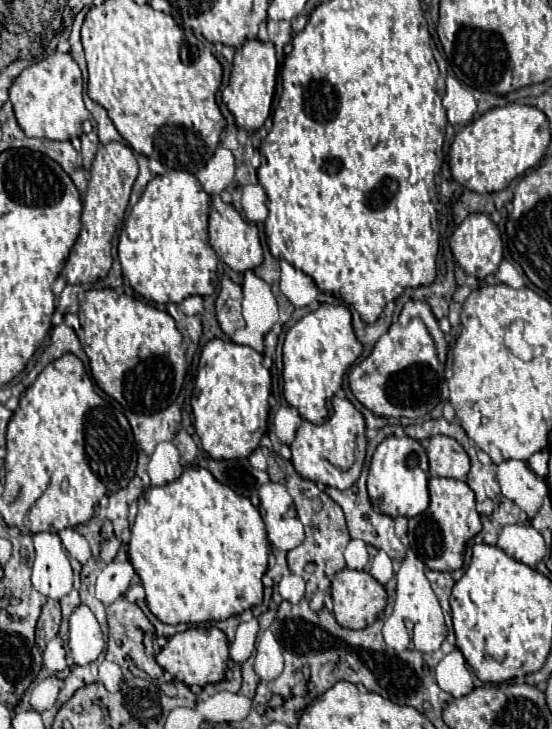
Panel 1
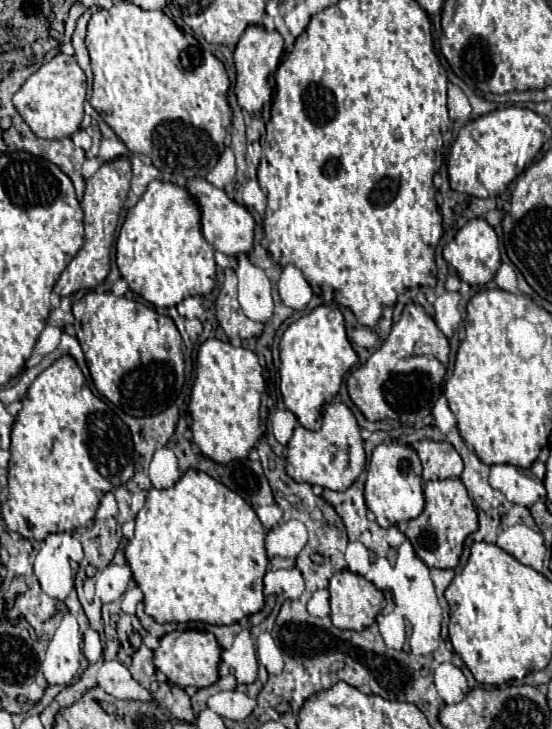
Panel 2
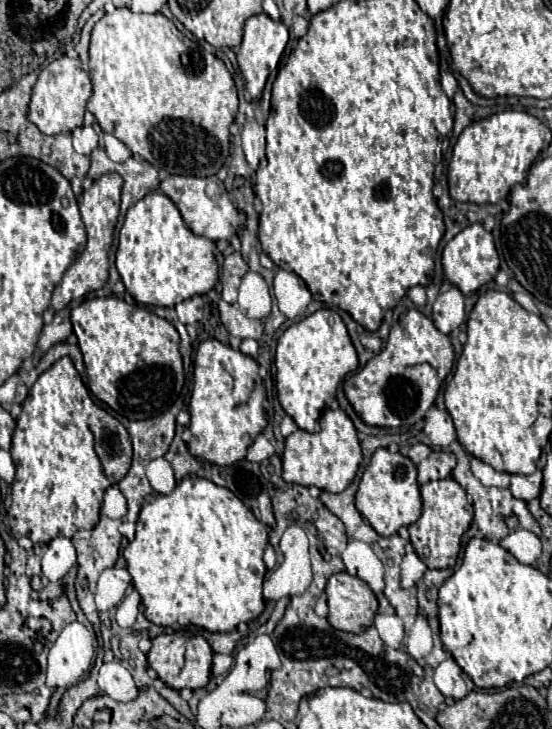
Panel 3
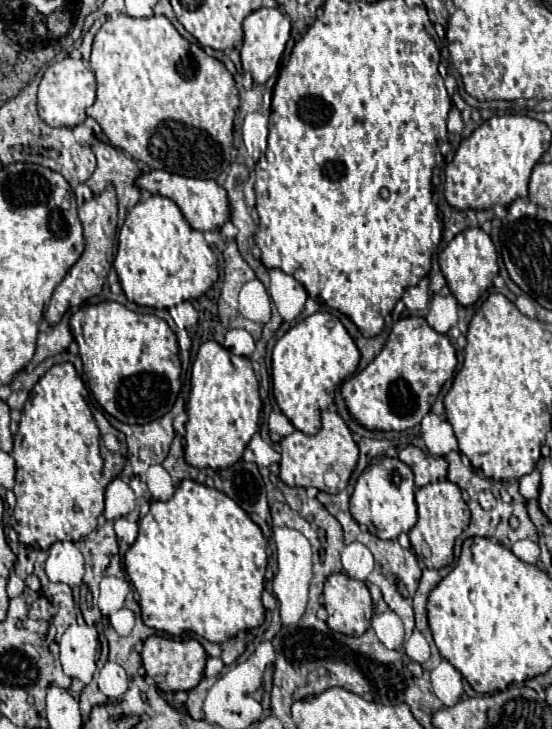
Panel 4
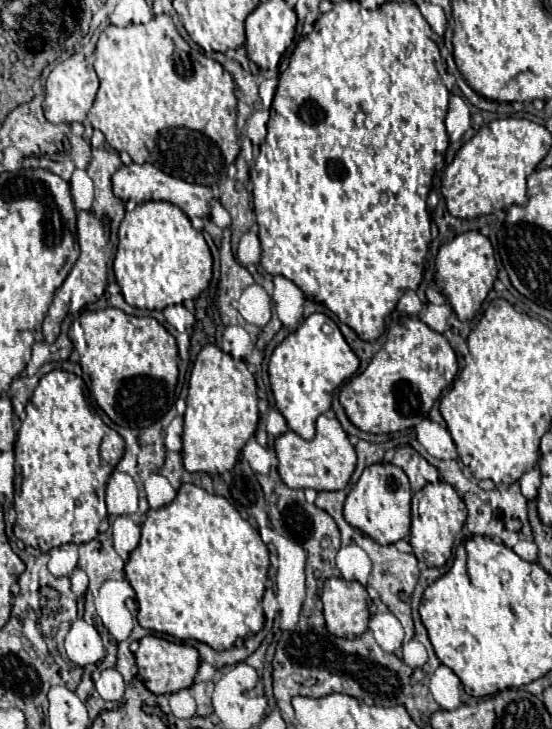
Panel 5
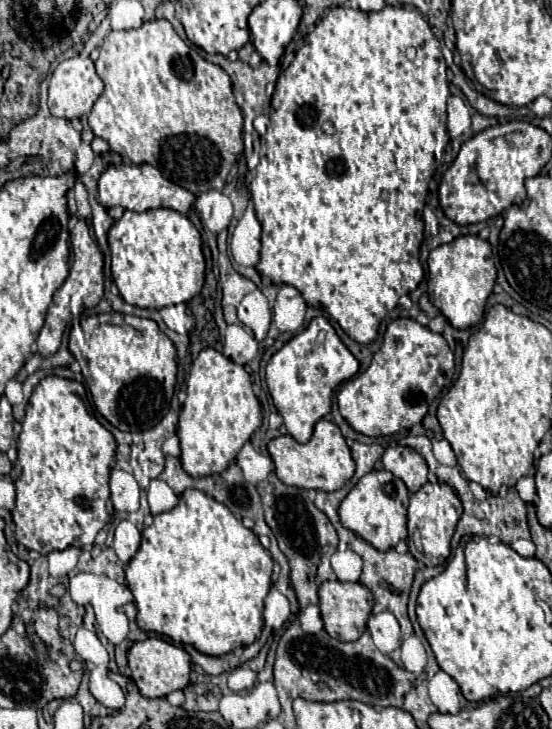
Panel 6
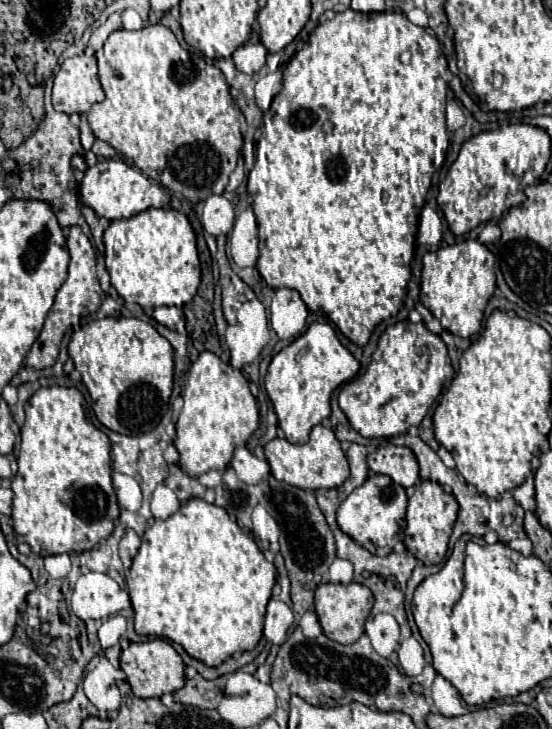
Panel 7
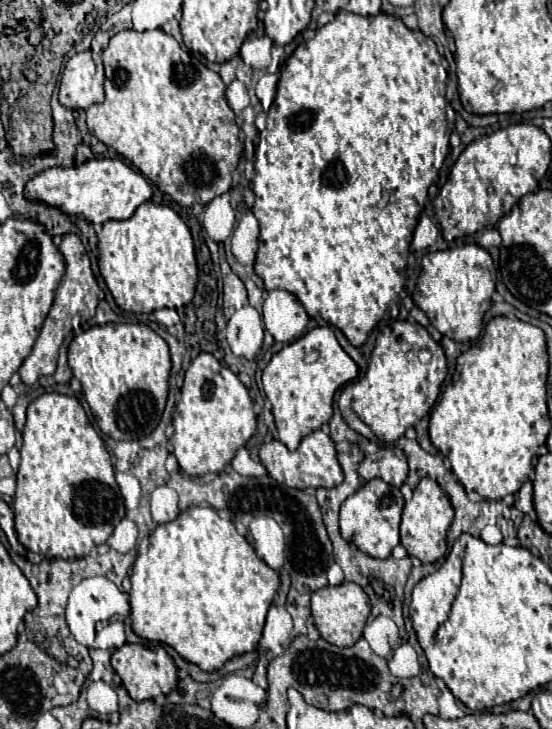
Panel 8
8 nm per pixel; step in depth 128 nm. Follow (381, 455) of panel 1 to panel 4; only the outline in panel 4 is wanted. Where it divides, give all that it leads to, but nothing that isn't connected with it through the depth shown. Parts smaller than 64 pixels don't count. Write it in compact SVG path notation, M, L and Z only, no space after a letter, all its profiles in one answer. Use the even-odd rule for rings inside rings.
M374 458L370 466L356 480L354 492L350 496L350 514L360 524L366 526L370 534L382 540L394 540L402 532L410 532L416 524L416 502L414 502L414 476L412 470L398 458Z

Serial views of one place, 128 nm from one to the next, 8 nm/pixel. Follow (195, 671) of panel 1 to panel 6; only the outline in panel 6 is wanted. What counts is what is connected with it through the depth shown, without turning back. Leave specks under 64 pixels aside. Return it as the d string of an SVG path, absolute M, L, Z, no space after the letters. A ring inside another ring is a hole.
M146 638L142 642L136 642L128 650L128 668L132 672L132 680L136 682L138 690L146 698L162 698L170 694L172 690L182 690L188 686L188 676L192 670L190 658L184 652L184 648L174 646L162 638Z

